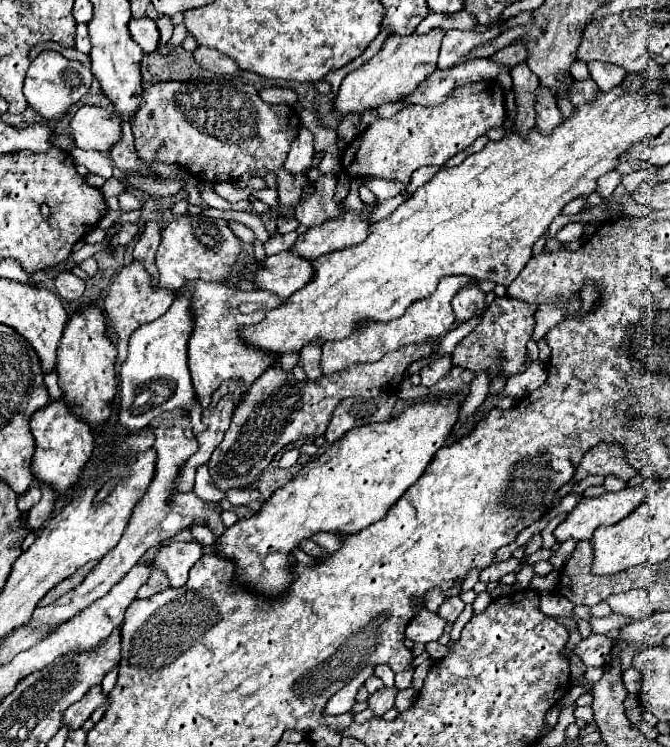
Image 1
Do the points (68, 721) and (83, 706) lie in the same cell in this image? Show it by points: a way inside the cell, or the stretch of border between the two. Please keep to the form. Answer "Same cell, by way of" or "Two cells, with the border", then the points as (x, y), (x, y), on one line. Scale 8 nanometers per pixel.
Same cell, by way of (69, 717)

